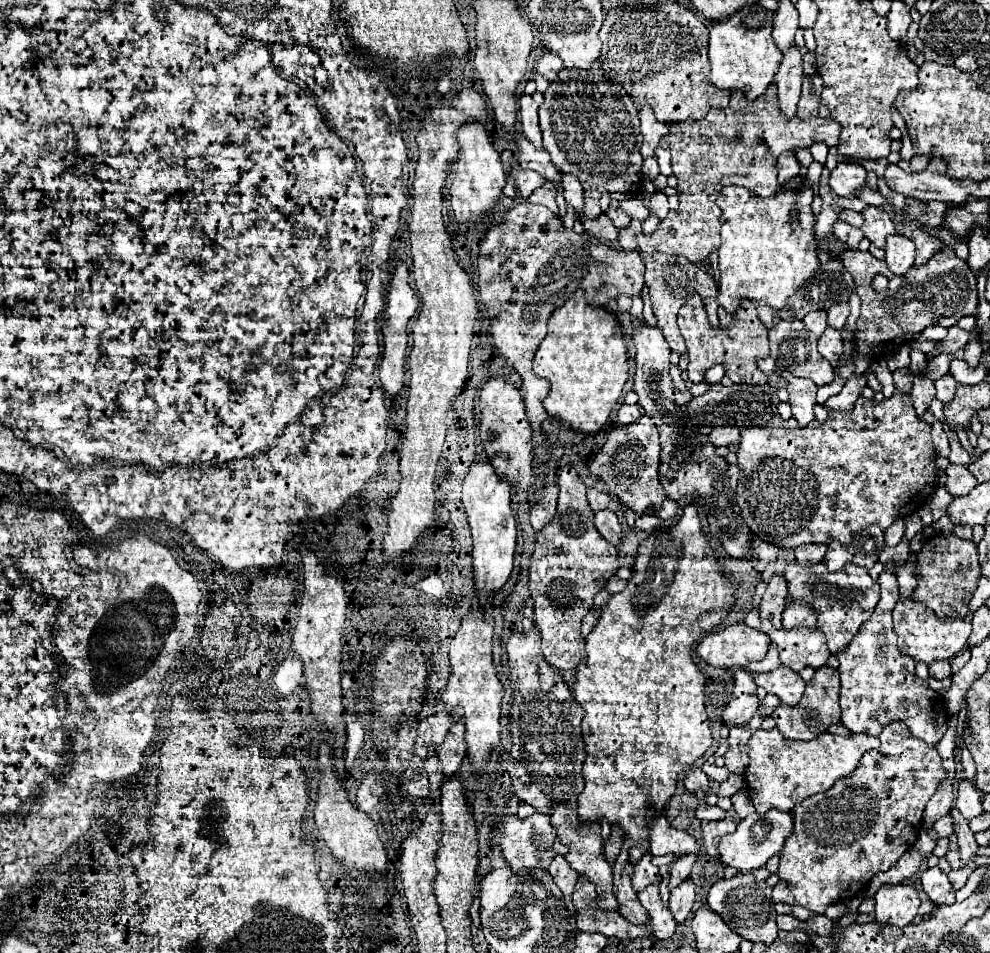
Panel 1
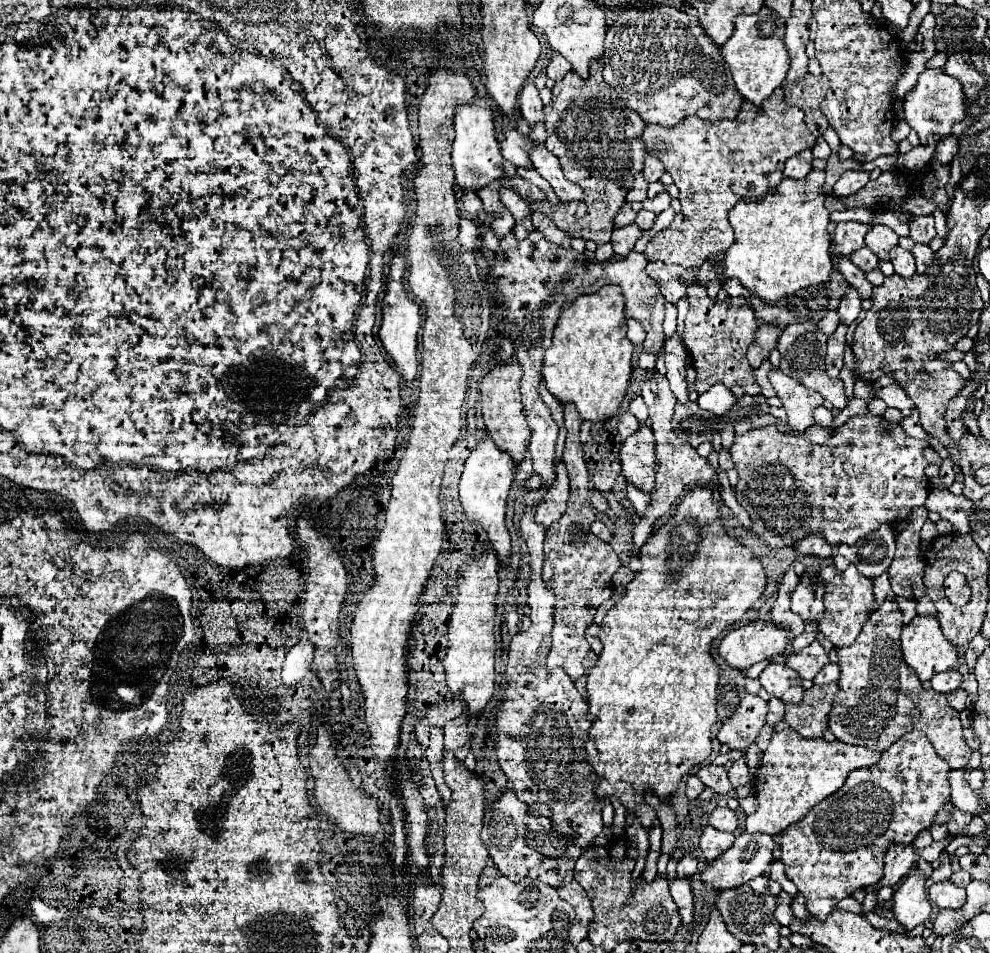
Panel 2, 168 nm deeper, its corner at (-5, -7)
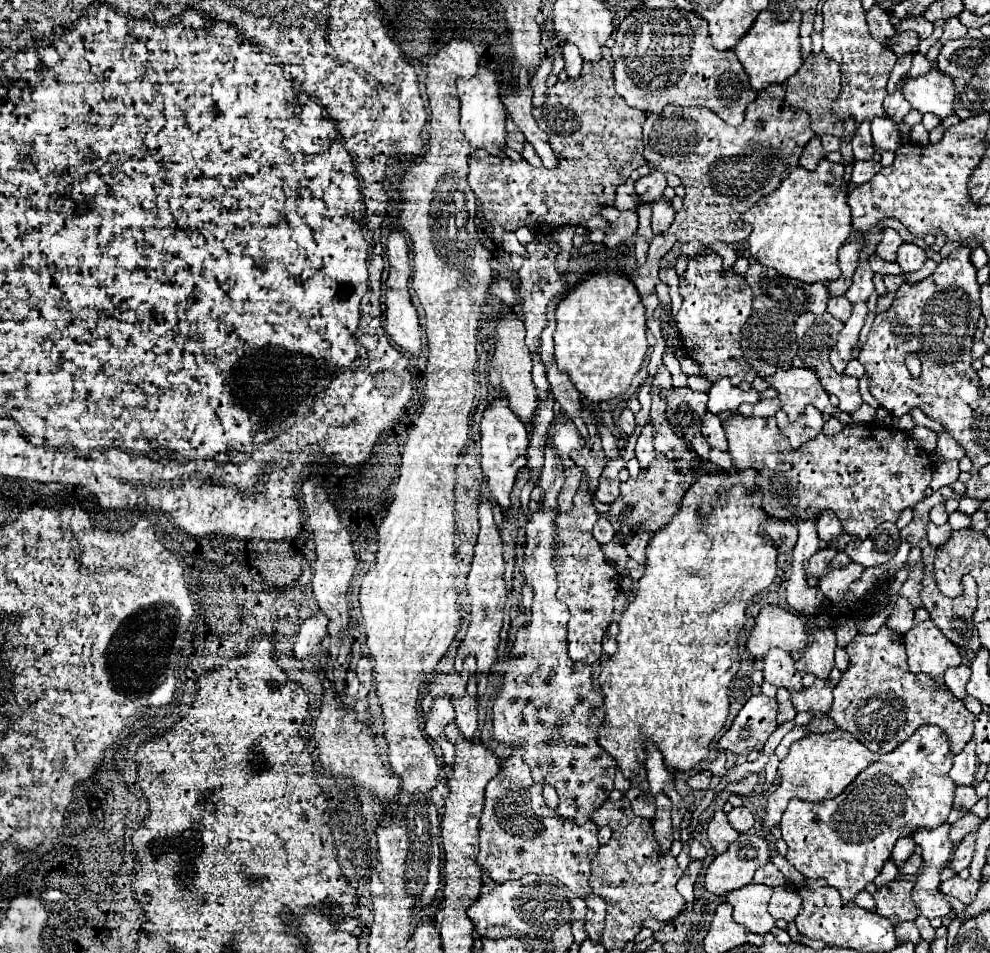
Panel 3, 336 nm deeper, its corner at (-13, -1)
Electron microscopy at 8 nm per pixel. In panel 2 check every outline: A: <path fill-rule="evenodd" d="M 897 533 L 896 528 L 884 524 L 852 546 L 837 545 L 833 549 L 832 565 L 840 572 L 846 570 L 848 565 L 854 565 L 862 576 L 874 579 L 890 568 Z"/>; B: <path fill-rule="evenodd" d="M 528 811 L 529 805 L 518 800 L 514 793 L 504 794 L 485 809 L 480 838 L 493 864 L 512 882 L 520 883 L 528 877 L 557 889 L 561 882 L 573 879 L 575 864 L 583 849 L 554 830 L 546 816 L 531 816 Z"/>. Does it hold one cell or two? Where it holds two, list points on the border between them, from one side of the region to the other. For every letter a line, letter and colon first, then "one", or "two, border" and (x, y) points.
A: one
B: one

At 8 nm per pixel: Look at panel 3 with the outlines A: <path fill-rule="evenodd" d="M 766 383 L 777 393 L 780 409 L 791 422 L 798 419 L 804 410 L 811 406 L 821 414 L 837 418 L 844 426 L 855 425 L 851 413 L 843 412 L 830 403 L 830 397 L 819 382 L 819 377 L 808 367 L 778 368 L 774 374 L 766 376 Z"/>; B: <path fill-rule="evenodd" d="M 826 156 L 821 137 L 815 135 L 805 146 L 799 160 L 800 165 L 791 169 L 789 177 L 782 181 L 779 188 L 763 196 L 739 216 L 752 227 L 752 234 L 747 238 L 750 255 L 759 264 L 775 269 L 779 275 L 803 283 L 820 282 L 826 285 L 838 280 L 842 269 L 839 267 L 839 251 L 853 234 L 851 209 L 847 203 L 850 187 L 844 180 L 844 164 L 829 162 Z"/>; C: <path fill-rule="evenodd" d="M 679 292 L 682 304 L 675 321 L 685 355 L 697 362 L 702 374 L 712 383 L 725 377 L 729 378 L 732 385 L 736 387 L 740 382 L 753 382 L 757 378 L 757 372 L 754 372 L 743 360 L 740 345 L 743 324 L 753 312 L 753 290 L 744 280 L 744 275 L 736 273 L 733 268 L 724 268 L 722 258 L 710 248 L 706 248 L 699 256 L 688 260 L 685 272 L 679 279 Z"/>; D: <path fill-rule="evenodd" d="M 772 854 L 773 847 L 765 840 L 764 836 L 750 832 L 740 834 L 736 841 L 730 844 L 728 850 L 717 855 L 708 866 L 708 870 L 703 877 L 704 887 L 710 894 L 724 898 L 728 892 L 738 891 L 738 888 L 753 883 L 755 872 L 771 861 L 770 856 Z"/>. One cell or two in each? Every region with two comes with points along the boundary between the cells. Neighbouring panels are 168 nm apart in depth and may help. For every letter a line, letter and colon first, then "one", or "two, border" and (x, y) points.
A: one
B: two, border (824, 158), (817, 163), (815, 168), (810, 170), (800, 165)
C: one
D: one

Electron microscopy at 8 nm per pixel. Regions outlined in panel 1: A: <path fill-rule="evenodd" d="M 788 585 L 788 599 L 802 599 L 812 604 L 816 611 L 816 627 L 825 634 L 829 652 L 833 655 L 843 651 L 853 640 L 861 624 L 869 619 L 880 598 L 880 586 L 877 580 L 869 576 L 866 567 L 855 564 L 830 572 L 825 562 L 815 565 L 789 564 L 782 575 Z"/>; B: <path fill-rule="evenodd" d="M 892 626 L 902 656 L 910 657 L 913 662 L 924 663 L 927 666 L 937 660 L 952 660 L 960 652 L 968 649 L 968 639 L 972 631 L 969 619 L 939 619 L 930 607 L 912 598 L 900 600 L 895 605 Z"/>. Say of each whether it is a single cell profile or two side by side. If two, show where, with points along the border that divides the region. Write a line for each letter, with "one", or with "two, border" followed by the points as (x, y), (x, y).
A: one
B: one

